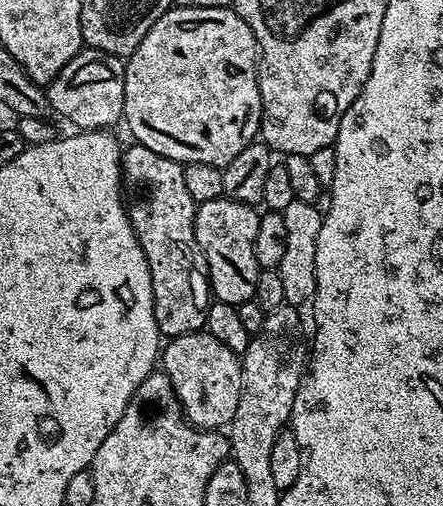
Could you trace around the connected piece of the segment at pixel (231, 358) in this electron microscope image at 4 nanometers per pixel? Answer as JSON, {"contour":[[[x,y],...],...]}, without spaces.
{"contour":[[[206,331],[173,337],[162,349],[162,371],[172,380],[183,412],[193,425],[209,431],[231,426],[242,395],[243,370],[238,354]]]}

